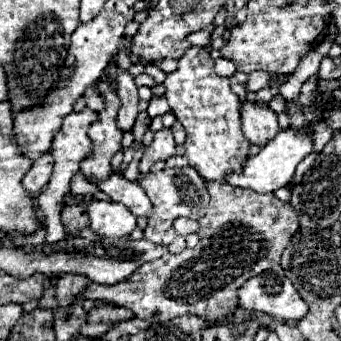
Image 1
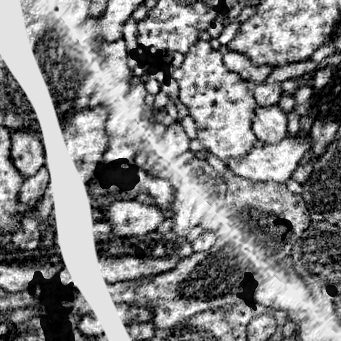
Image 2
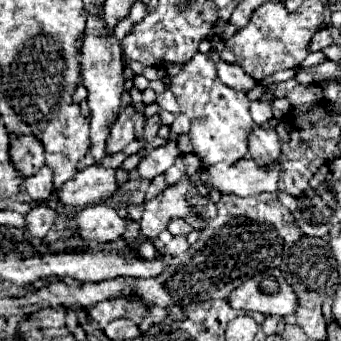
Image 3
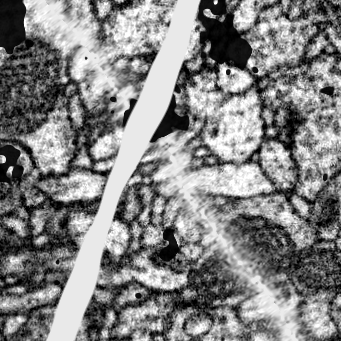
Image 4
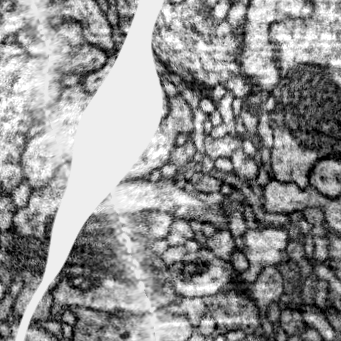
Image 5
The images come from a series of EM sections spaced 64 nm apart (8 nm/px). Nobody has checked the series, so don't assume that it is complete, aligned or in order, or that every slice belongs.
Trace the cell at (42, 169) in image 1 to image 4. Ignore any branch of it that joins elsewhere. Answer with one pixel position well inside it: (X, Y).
(32, 196)

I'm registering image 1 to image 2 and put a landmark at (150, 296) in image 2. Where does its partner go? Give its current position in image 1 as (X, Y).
(134, 296)

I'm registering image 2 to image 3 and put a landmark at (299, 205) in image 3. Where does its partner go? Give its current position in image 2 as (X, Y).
(309, 195)

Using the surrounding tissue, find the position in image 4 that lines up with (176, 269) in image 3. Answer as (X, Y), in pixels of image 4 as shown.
(189, 278)

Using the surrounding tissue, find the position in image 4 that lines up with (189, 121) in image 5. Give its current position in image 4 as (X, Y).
(194, 102)

